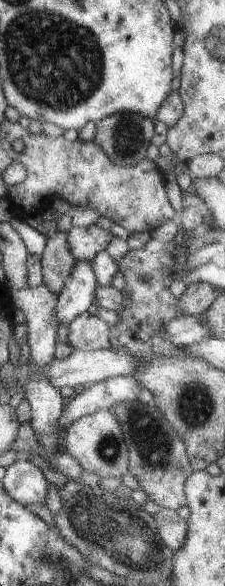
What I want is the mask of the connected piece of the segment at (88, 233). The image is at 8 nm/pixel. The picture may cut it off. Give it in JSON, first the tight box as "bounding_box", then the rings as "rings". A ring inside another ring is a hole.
{"bounding_box":[67,223,114,261],"rings":[[[97,223],[85,228],[75,225],[67,233],[69,253],[76,261],[92,261],[97,253],[109,247],[109,242],[114,237],[110,230],[99,227]]]}

